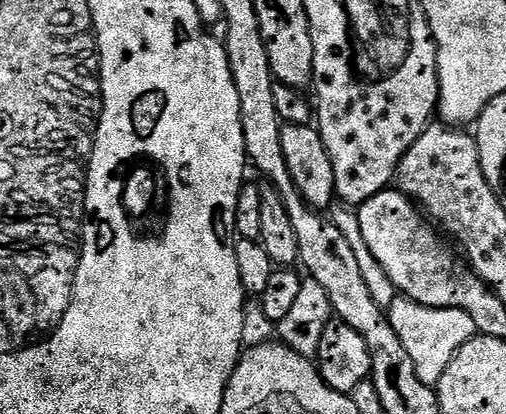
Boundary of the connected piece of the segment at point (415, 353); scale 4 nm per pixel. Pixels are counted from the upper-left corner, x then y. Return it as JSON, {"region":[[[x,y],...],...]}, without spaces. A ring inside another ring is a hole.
{"region":[[[403,294],[397,295],[393,304],[386,309],[386,315],[390,326],[394,326],[394,334],[398,334],[402,341],[406,354],[410,354],[418,379],[431,388],[440,383],[442,374],[446,374],[446,366],[454,362],[458,350],[462,350],[462,346],[466,346],[466,342],[478,334],[474,318],[470,318],[466,310],[422,306]]]}

